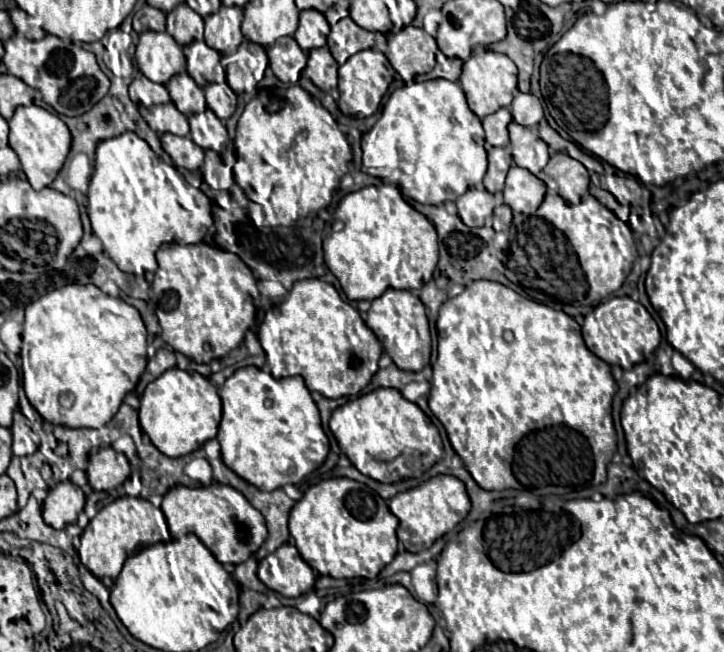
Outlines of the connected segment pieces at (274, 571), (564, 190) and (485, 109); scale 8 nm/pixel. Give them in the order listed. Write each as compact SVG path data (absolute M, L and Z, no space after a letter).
M283 544L273 554L265 556L259 562L257 576L269 590L287 598L297 598L313 590L317 578L293 544Z
M565 152L551 154L547 166L539 172L539 178L569 204L579 204L589 188L587 168Z
M487 50L487 52L471 56L463 64L463 74L461 74L459 82L461 82L461 88L467 96L469 108L479 118L483 118L487 114L497 112L499 108L509 108L511 106L513 92L517 92L517 66L505 54L497 54L497 52Z

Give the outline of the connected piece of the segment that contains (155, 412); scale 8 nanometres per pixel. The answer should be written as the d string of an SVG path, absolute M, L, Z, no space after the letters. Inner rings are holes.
M171 368L147 384L141 394L139 422L151 442L169 458L181 458L215 438L221 420L221 398L217 388L199 372Z

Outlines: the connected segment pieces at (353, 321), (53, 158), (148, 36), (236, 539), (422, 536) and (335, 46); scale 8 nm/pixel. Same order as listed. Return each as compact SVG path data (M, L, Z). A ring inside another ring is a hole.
M309 278L309 280L297 280L287 296L285 302L271 308L265 314L261 322L257 336L265 350L265 358L269 364L269 370L273 378L287 378L287 376L301 376L309 388L309 392L319 392L325 398L343 398L343 396L355 396L359 394L375 376L379 370L377 362L381 358L381 344L371 334L367 324L363 322L357 308L353 308L349 302L345 302L335 286Z
M29 104L29 106L19 106L15 110L13 118L9 120L9 128L11 128L9 146L17 152L17 156L21 160L21 168L23 168L29 184L35 190L49 186L55 180L57 172L61 170L61 166L69 154L69 148L71 148L71 132L65 126L65 122L41 106Z
M143 32L137 42L135 60L139 70L159 84L167 84L171 76L187 70L183 48L167 32Z
M211 484L199 488L173 486L165 496L161 510L165 514L173 538L181 534L195 534L221 564L241 564L253 556L267 538L267 528L261 512L231 486Z
M439 474L439 476L423 482L421 486L401 492L395 498L391 498L389 508L399 518L397 538L403 542L403 546L409 552L419 552L419 550L431 548L431 544L437 538L447 534L449 530L453 530L467 516L471 502L465 492L465 484L459 478Z
M343 18L335 26L331 26L331 34L327 36L327 46L337 64L345 64L345 60L355 52L375 48L375 34L363 30L351 18Z

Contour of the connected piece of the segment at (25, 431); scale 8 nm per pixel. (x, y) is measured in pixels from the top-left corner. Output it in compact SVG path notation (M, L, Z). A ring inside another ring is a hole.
M17 410L13 416L13 426L11 426L12 434L12 453L15 456L27 456L33 454L38 449L37 444L33 441L32 436L37 436L27 426L27 418Z

